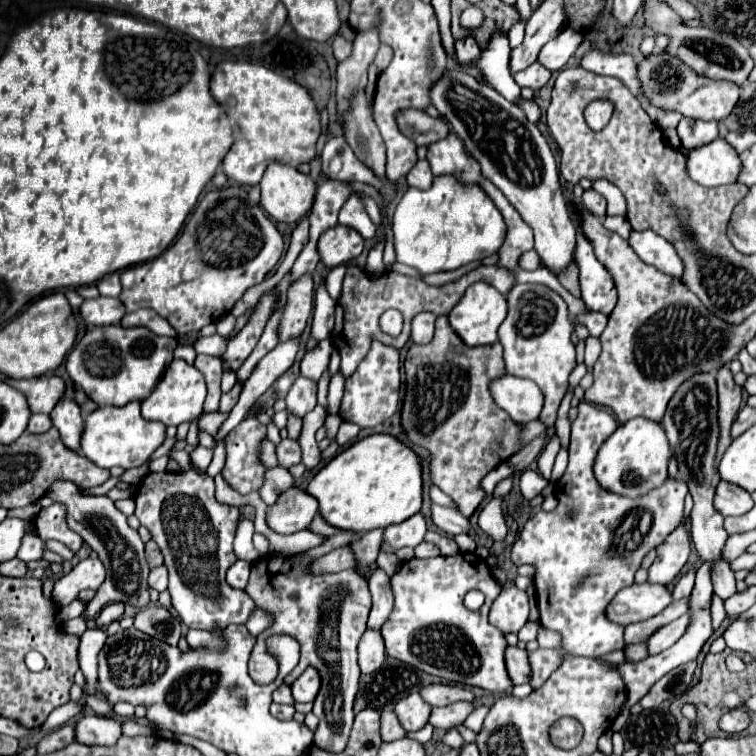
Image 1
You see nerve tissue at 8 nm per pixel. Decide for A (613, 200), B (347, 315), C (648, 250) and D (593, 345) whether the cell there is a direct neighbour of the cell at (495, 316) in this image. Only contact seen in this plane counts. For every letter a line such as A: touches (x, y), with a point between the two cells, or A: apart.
A: apart
B: touches (472, 284)
C: apart
D: apart

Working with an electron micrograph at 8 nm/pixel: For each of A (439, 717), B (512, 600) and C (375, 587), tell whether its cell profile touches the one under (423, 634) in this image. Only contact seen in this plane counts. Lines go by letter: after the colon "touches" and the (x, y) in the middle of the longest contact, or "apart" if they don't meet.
A: apart
B: touches (489, 612)
C: touches (393, 603)

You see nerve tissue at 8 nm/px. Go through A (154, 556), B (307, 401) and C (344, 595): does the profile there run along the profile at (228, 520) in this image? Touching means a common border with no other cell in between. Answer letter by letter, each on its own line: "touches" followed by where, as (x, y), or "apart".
A: touches (160, 549)
B: apart
C: touches (250, 597)

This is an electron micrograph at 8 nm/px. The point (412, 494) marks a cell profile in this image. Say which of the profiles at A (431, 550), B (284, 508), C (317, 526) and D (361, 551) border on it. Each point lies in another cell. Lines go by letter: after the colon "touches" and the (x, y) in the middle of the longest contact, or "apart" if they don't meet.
A: apart
B: touches (313, 497)
C: touches (328, 522)
D: touches (373, 529)

